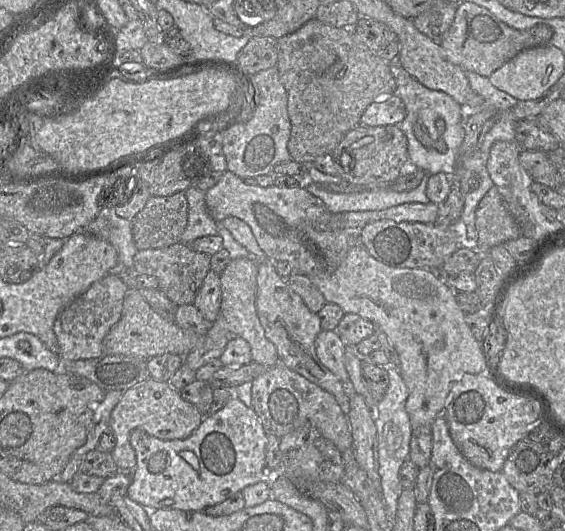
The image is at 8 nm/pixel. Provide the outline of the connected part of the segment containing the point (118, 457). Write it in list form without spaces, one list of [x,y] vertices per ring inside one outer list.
[[[148,378],[142,383],[125,390],[111,413],[109,429],[116,439],[112,452],[118,470],[129,472],[136,466],[135,450],[130,444],[130,434],[139,429],[161,440],[179,440],[188,438],[201,424],[204,415],[191,403],[185,401],[180,392],[169,385]]]

